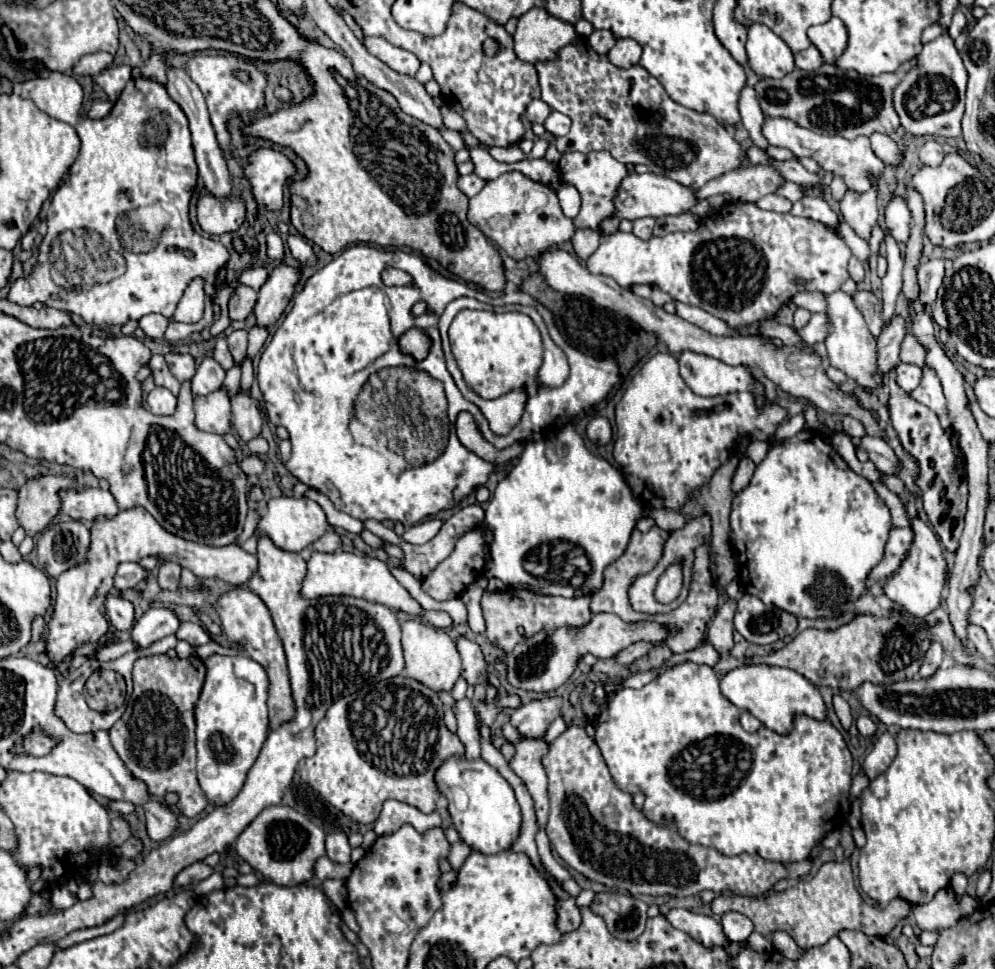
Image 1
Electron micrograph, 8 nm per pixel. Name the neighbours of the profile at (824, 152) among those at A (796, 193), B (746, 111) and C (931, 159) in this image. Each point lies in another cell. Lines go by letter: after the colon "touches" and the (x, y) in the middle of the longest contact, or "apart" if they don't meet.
A: apart
B: touches (762, 133)
C: apart

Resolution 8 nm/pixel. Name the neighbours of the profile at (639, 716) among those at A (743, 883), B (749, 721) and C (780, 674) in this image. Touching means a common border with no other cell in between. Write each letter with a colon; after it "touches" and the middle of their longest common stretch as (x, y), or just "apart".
A: touches (713, 846)
B: touches (743, 727)
C: touches (793, 724)

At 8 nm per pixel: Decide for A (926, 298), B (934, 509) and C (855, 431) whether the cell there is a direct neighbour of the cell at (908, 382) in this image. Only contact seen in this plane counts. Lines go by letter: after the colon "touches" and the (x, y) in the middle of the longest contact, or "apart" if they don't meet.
A: apart
B: touches (897, 384)
C: apart

